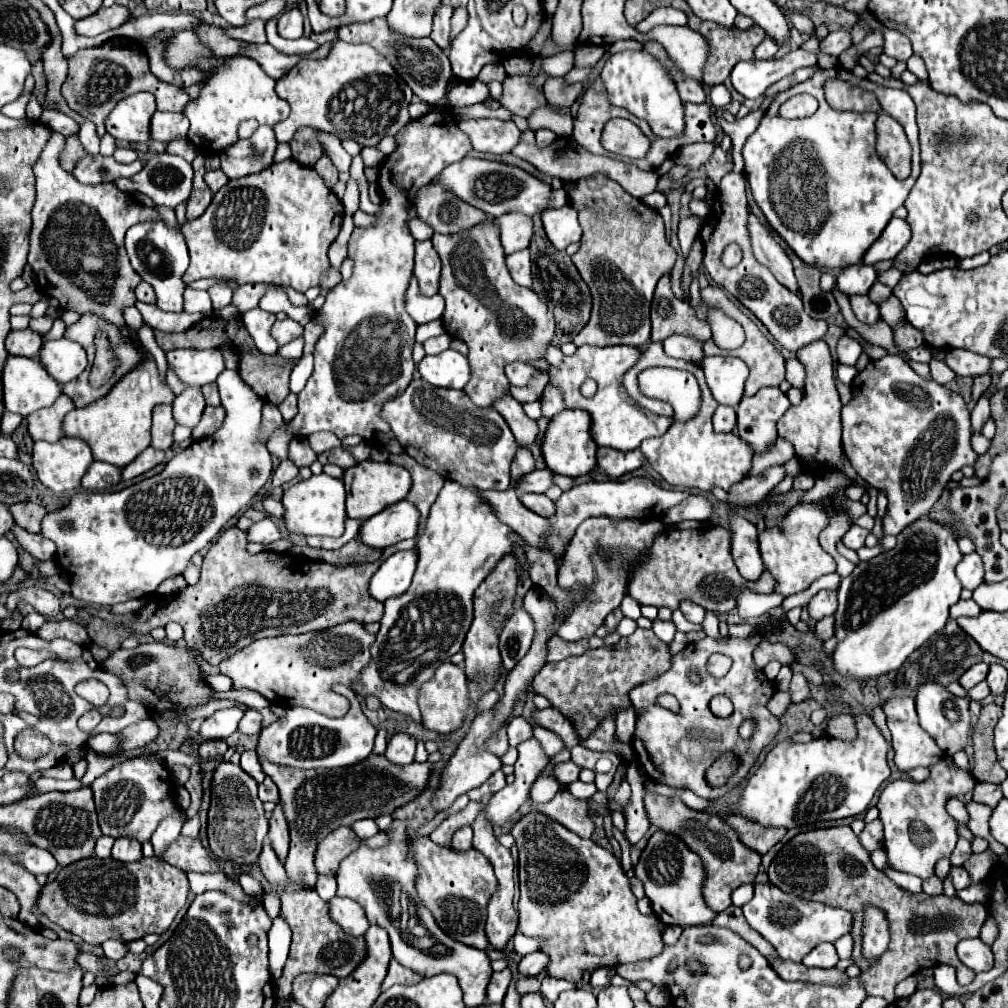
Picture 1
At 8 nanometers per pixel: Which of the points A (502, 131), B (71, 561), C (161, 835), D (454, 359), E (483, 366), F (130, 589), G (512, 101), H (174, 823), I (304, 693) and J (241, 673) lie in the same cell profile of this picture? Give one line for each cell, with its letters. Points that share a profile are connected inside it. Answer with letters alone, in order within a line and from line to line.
A
B F
C H
D
E
G
I J

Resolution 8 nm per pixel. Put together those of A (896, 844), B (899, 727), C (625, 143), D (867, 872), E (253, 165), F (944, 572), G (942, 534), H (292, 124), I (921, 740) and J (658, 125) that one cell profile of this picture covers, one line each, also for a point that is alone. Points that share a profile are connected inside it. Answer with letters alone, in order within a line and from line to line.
A
B I
C
D
E
F G
H
J

